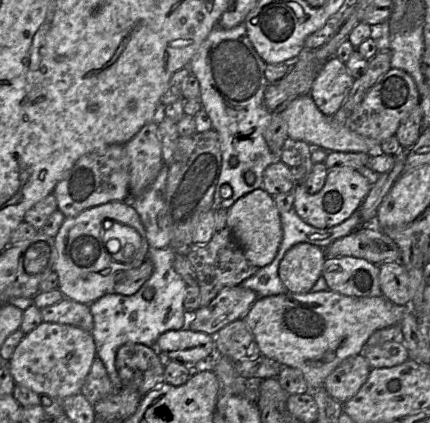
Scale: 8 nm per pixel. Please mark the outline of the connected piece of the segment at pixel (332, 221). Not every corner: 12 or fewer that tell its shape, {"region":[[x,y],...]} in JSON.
{"region":[[290,142],[301,155],[293,208],[324,229],[359,209],[372,185],[357,169],[328,170],[324,187],[306,190],[311,145]]}

